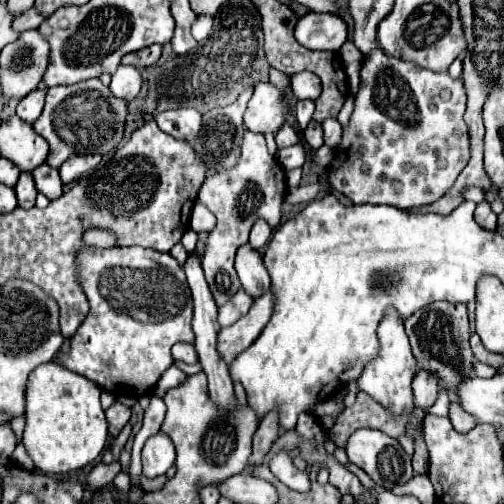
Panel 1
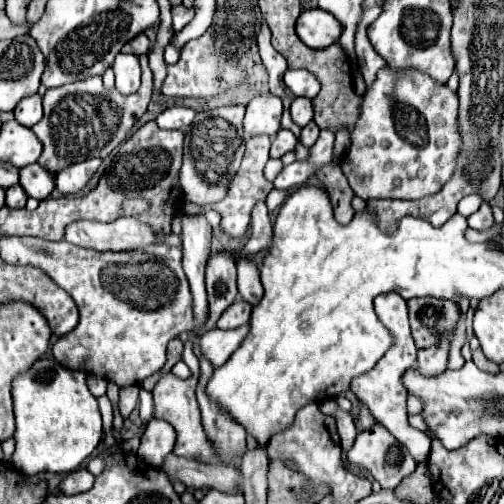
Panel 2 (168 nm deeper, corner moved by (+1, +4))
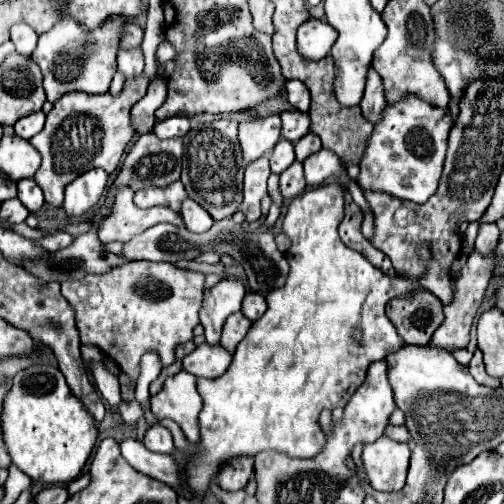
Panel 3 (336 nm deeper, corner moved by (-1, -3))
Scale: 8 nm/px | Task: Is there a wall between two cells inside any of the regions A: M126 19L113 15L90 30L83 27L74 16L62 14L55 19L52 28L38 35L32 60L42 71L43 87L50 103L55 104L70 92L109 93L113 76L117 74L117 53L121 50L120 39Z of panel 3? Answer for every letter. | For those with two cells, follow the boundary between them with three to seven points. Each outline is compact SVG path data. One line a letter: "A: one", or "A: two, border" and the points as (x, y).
A: one

